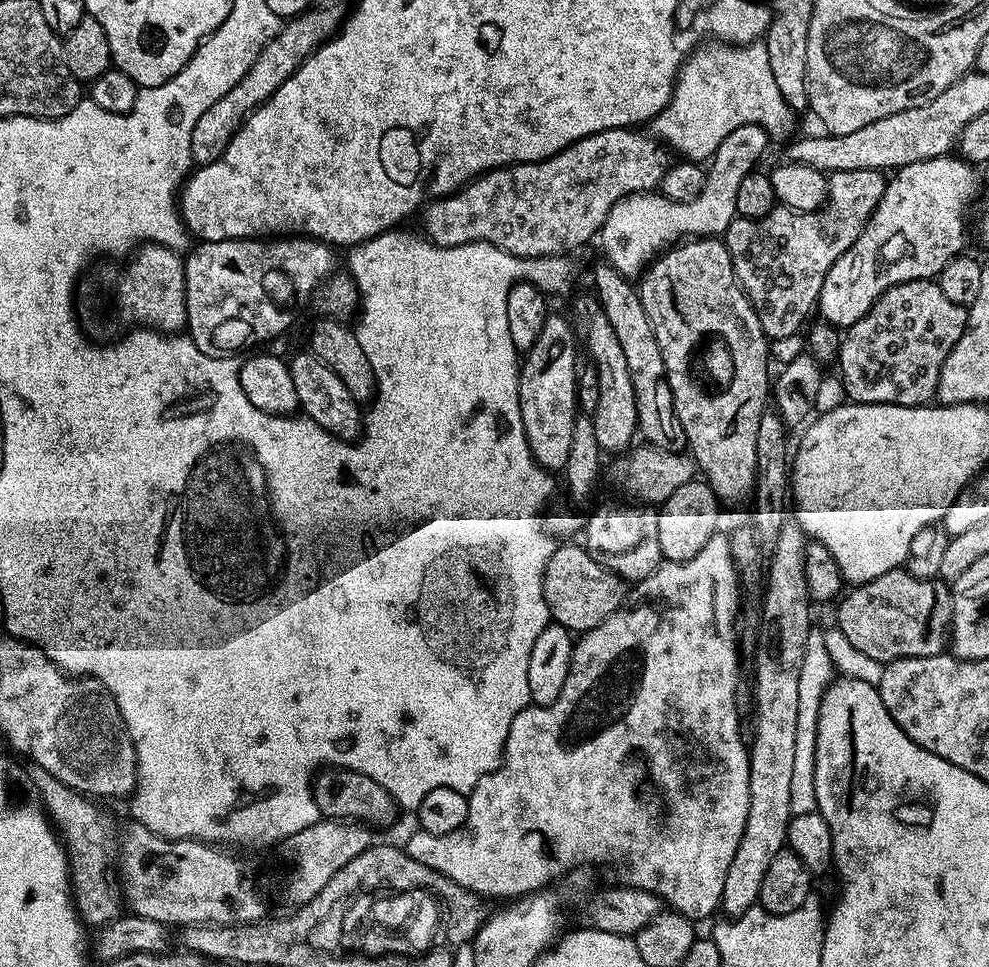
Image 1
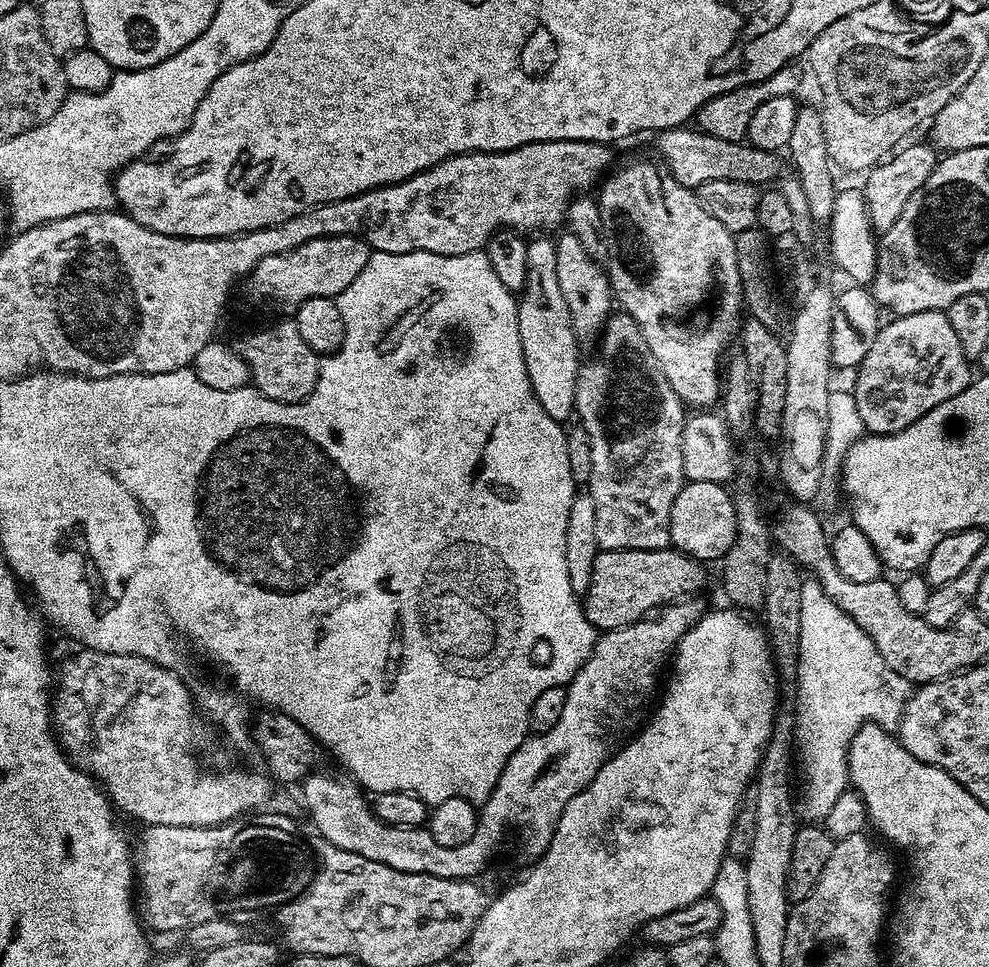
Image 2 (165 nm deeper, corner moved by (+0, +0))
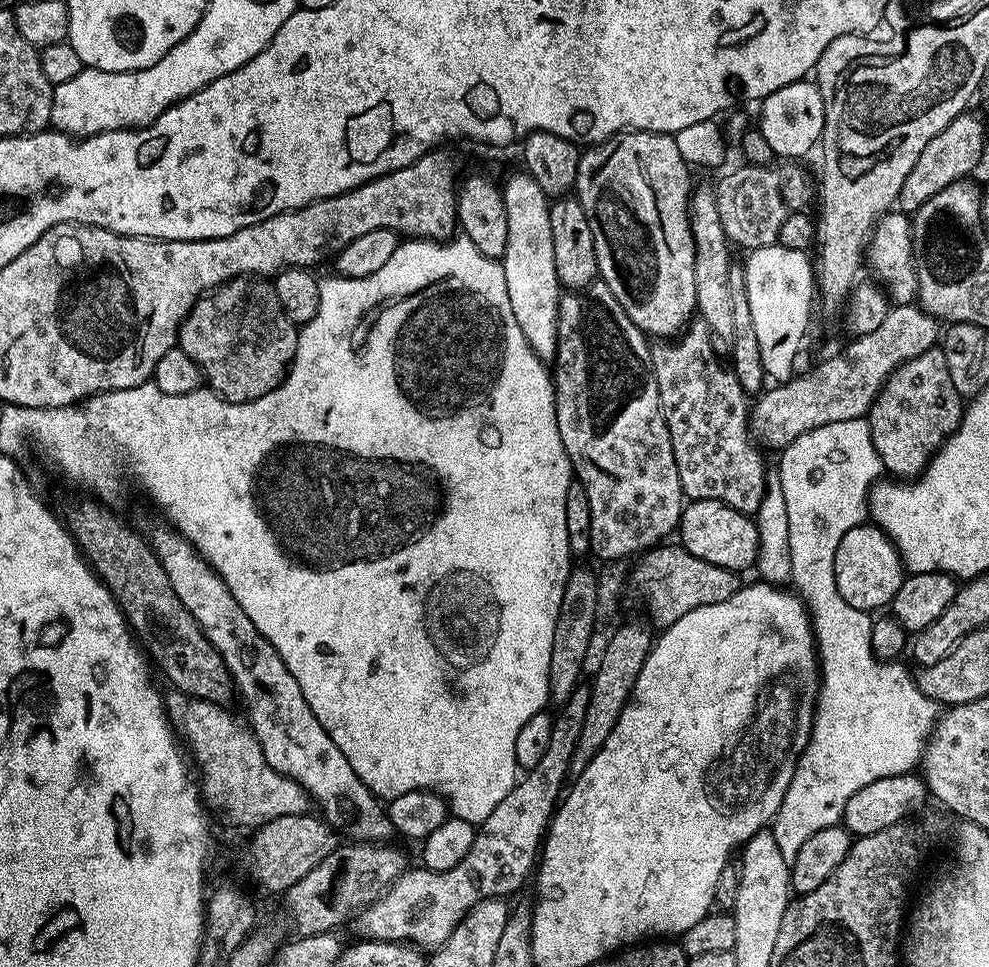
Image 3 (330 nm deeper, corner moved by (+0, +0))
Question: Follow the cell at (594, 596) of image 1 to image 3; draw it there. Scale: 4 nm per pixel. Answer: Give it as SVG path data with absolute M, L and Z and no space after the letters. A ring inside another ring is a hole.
M657 546L646 552L639 560L640 565L630 572L630 580L636 583L636 588L640 591L640 596L644 599L644 604L648 607L648 612L652 615L651 623L660 624L661 629L668 628L682 614L690 614L690 610L698 610L698 606L714 606L714 602L726 602L726 598L734 598L734 594L742 586L742 580L735 572L722 566L714 566L714 562L702 562L702 558L694 558L684 547L664 548L668 546Z

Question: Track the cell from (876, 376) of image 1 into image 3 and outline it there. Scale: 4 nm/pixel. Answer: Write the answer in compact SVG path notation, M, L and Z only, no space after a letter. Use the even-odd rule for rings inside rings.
M943 347L926 350L901 364L884 383L866 417L884 472L896 478L919 477L940 445L955 434L965 407L958 390L954 390Z

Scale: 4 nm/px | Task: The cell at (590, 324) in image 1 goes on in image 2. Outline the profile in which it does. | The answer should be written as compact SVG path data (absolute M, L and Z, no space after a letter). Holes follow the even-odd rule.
M563 234L564 236L555 237L556 257L558 258L558 287L562 290L562 298L566 302L566 310L570 314L572 329L577 341L595 341L600 333L604 331L604 324L608 321L610 313L614 308L614 297L612 288L608 284L608 277L605 269L600 268L592 261L588 254L589 249L580 243L580 237L575 234Z

